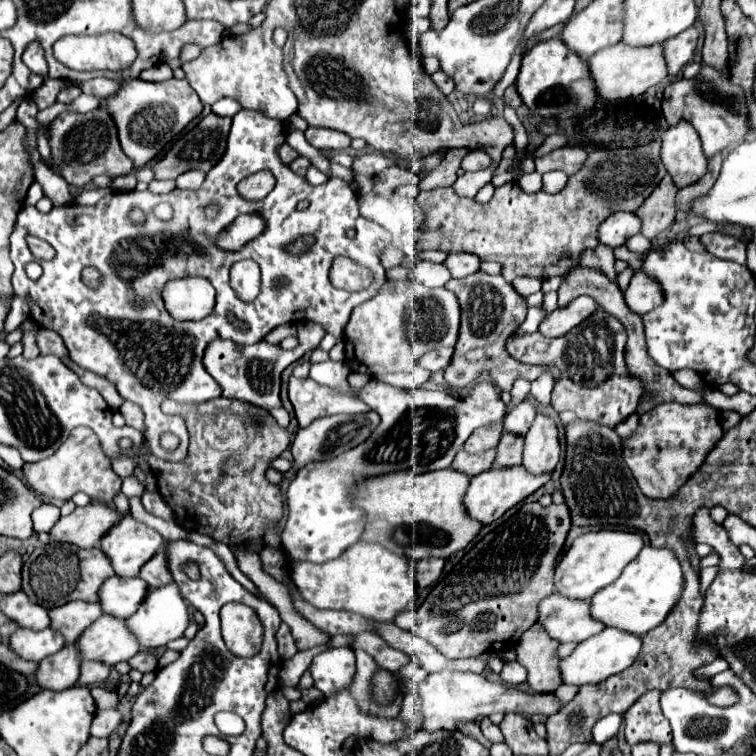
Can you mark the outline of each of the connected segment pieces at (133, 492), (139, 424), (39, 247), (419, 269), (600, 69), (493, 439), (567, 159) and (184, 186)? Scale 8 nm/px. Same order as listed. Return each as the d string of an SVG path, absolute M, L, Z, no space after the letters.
M131 474L131 476L127 476L127 478L123 480L123 492L125 492L127 498L131 498L131 496L141 496L141 494L145 492L145 488L139 484L137 476Z
M123 402L123 406L119 408L119 412L125 416L127 426L137 428L137 430L143 430L143 410L141 410L137 404L133 404L133 402Z
M28 236L27 244L37 259L53 259L53 248L47 242L34 236Z
M419 262L411 272L411 280L419 282L427 288L439 288L451 280L451 272L447 272L447 268L443 268L443 264Z
M619 42L615 46L599 50L587 62L589 62L591 74L597 82L599 98L603 98L603 100L637 98L643 92L647 92L651 86L657 86L663 78L667 78L667 64L665 64L665 56L663 56L663 44L631 48L629 44Z
M503 424L479 428L479 430L475 430L475 434L471 434L471 438L465 442L463 448L469 454L477 454L477 452L485 452L487 448L495 448L499 444L501 432L503 432Z
M563 146L563 148L557 148L557 150L537 158L535 164L537 164L539 174L551 172L551 170L561 170L567 176L571 176L571 174L579 172L579 168L583 168L585 160L587 160L585 150L581 150L577 146Z
M193 170L193 172L185 172L175 182L177 182L177 188L181 188L181 190L199 190L203 180L205 180L205 174L199 170Z

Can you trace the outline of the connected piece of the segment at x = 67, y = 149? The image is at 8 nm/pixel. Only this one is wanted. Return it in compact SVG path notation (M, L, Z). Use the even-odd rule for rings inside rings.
M95 108L87 114L79 112L61 112L51 122L51 154L57 164L57 170L73 186L85 186L93 176L107 174L111 178L133 172L133 162L119 146L117 126L107 112L107 108Z

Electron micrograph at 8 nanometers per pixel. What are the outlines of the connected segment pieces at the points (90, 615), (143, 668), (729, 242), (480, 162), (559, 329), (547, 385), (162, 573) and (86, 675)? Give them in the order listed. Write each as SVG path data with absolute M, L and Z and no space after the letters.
M69 602L65 606L51 610L51 628L63 632L65 640L71 644L75 642L85 628L95 622L99 616L103 616L99 602Z
M137 652L137 656L133 656L129 660L129 664L131 664L131 668L137 668L139 672L147 674L147 672L157 670L157 660L159 658L155 654L151 654L151 652Z
M713 232L713 234L701 236L701 242L703 242L703 244L707 246L707 250L709 250L713 256L717 256L717 258L731 260L731 262L737 262L737 264L745 264L745 262L747 262L745 244L743 244L739 238Z
M473 150L473 152L469 152L469 154L463 158L461 168L467 170L467 172L477 172L477 170L489 168L491 164L493 164L493 162L491 162L491 158L487 156L487 152L483 152L483 150Z
M575 298L571 304L557 308L551 312L541 324L539 332L547 338L557 338L567 334L571 328L581 324L587 316L591 316L597 310L597 302L593 298Z
M543 372L543 376L539 376L537 380L531 382L531 394L541 404L549 404L551 390L553 390L553 380L551 380L551 374L549 372Z
M159 550L139 572L139 576L149 584L149 588L159 588L171 582L171 572L167 564L167 552Z
M89 660L83 662L81 666L81 676L79 676L79 684L81 686L95 686L95 684L103 684L107 680L111 672L111 666L97 662L97 660Z

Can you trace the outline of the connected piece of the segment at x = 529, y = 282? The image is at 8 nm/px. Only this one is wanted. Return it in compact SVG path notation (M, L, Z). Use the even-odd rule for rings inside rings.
M523 276L523 278L515 278L511 284L513 284L513 288L521 296L529 296L529 294L541 290L541 280L539 278L527 278L527 276Z

